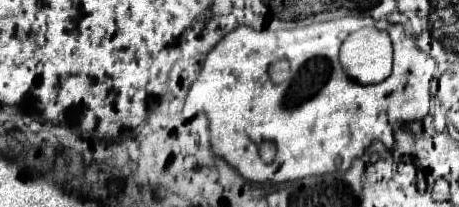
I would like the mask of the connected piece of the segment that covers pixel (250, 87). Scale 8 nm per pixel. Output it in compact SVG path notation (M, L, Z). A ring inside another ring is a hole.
M348 16L336 18L328 22L316 22L302 28L292 30L276 30L276 32L256 32L250 26L240 26L228 32L208 54L202 72L192 84L182 114L192 118L196 112L206 112L210 120L210 144L216 156L224 158L230 166L234 166L246 180L264 182L264 184L284 184L292 180L300 180L306 176L328 174L336 170L348 170L352 158L362 156L364 150L374 142L380 140L386 148L394 146L392 126L400 120L412 122L422 120L428 114L430 104L430 80L434 76L434 60L422 52L414 38L400 26L390 22L374 22L368 16ZM366 26L384 26L394 44L394 68L388 80L372 86L362 86L350 80L340 62L338 50L346 36L352 32L366 28ZM276 58L286 58L290 62L290 78L276 84L272 82L268 68ZM262 140L272 140L278 146L276 160L272 164L258 166L258 144Z

